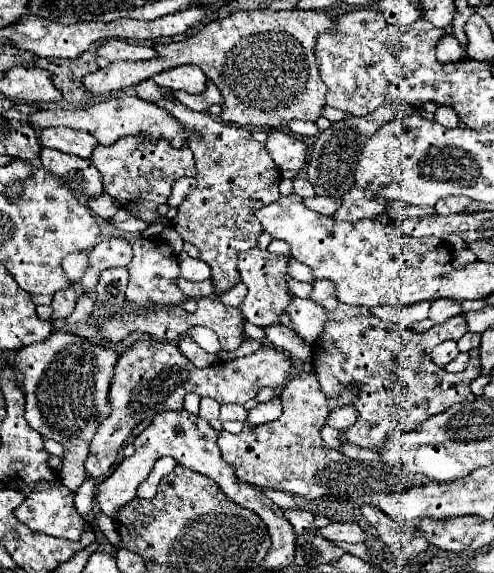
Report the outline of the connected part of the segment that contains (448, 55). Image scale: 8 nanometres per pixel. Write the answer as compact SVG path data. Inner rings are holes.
M443 35L443 39L437 45L437 59L439 61L461 61L465 57L463 47L453 35Z

